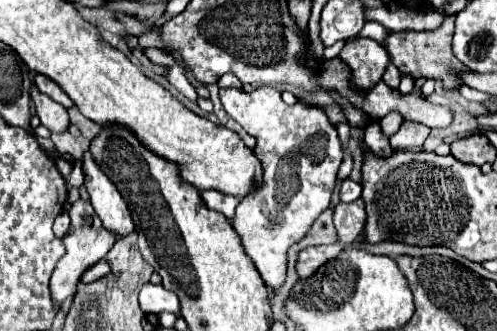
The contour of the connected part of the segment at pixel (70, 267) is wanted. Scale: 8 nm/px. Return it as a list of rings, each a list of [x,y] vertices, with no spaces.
[[[76,201],[70,209],[70,219],[72,219],[70,229],[62,239],[64,247],[66,247],[66,255],[58,261],[58,265],[52,273],[52,279],[50,279],[52,299],[54,299],[54,305],[58,305],[58,307],[62,307],[62,303],[66,299],[72,299],[76,295],[76,289],[78,289],[78,283],[80,283],[84,271],[88,267],[92,267],[94,263],[98,263],[116,243],[116,237],[102,227],[100,217],[94,213],[94,209],[88,201]]]

